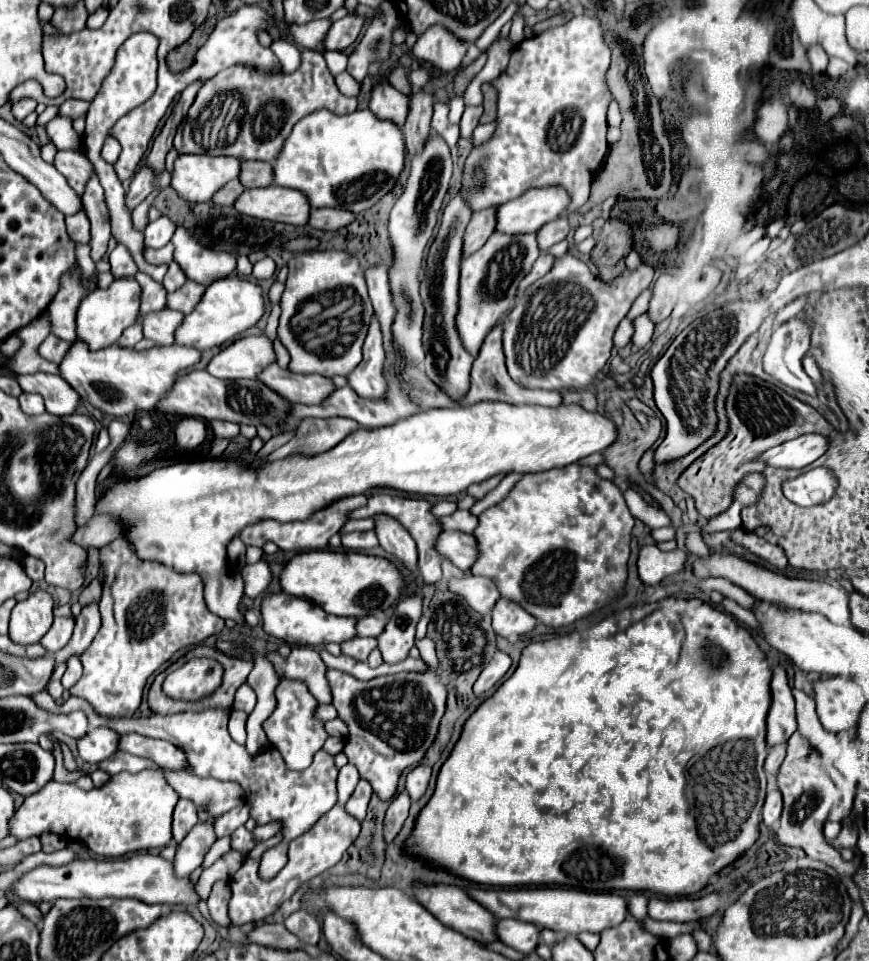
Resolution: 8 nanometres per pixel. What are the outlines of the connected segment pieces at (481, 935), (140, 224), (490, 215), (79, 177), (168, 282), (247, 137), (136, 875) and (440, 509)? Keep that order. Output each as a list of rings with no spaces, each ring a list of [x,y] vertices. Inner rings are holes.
[[[416,885],[414,895],[420,901],[420,905],[424,905],[434,917],[438,917],[444,925],[464,933],[466,937],[472,937],[480,943],[492,943],[498,939],[498,935],[496,935],[498,919],[486,907],[482,907],[478,901],[474,901],[466,891],[452,887],[452,885],[432,885],[432,887]]]
[[[156,185],[154,191],[138,205],[138,209],[132,211],[132,223],[134,223],[134,229],[136,229],[136,231],[144,231],[146,225],[150,223],[150,221],[148,221],[148,211],[150,211],[150,207],[152,207],[152,203],[154,203],[154,199],[158,197],[160,191],[162,191],[162,189]]]
[[[496,207],[476,211],[464,237],[464,255],[474,253],[496,231]]]
[[[58,151],[54,159],[54,167],[66,177],[68,185],[82,195],[86,189],[86,183],[94,175],[94,165],[90,165],[90,159],[76,151]]]
[[[170,263],[170,269],[168,269],[168,273],[166,273],[166,277],[164,277],[164,285],[166,285],[166,291],[168,293],[174,293],[176,289],[180,289],[184,283],[186,283],[186,273],[180,269],[180,265],[178,263]]]
[[[304,51],[302,65],[294,75],[266,77],[248,67],[230,67],[202,85],[198,99],[188,109],[174,139],[176,151],[202,155],[232,155],[242,159],[274,161],[292,127],[306,115],[328,109],[334,115],[348,115],[356,109],[356,99],[346,97],[336,87],[332,73],[326,67],[320,51]]]
[[[134,853],[126,859],[100,861],[100,859],[74,859],[72,863],[50,867],[38,865],[26,871],[18,881],[10,885],[10,891],[20,901],[54,903],[60,897],[70,899],[102,899],[102,897],[132,897],[144,903],[170,903],[170,905],[198,905],[198,895],[190,879],[178,879],[172,873],[172,863],[152,853]]]
[[[438,501],[438,503],[434,505],[434,515],[438,515],[438,517],[450,515],[450,513],[454,513],[454,511],[458,511],[458,503],[456,503],[456,501]]]

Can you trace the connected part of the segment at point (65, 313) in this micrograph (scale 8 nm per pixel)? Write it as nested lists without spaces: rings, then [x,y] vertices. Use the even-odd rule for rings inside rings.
[[[72,273],[62,275],[62,287],[50,303],[52,331],[64,341],[76,341],[76,313],[82,297],[90,291],[86,287],[72,287]]]

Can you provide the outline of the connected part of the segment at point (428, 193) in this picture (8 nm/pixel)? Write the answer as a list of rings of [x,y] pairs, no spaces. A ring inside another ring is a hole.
[[[432,131],[432,135],[426,139],[424,147],[412,157],[412,169],[410,177],[406,183],[406,189],[402,197],[396,201],[392,213],[390,213],[390,239],[394,241],[394,251],[396,259],[390,269],[390,285],[394,293],[394,303],[398,305],[398,317],[394,321],[394,337],[402,341],[402,349],[412,361],[422,363],[422,317],[424,317],[424,307],[418,295],[420,279],[420,261],[422,261],[422,251],[432,237],[432,229],[438,219],[438,211],[442,207],[442,199],[448,191],[448,183],[452,177],[452,159],[450,159],[450,149],[446,141]]]

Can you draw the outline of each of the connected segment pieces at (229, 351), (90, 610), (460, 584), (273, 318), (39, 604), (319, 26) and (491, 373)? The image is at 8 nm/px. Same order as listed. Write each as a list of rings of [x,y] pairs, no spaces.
[[[266,335],[242,337],[220,351],[208,371],[220,379],[256,379],[268,365],[276,363],[272,341]]]
[[[98,601],[82,607],[82,613],[76,617],[76,629],[74,629],[72,639],[68,641],[66,647],[62,647],[60,651],[56,651],[52,655],[54,665],[68,663],[68,659],[74,655],[80,657],[92,645],[92,641],[100,629],[100,623],[102,623],[102,617],[100,617],[100,609],[98,609]]]
[[[468,575],[464,579],[452,579],[450,591],[462,595],[464,601],[482,615],[492,613],[496,601],[500,599],[500,593],[494,581],[488,577],[476,577],[476,575]]]
[[[276,303],[276,305],[272,307],[272,313],[270,313],[270,317],[268,317],[268,325],[266,325],[266,335],[268,335],[270,339],[272,339],[272,337],[274,337],[274,333],[276,333],[278,317],[280,317],[280,305]]]
[[[38,591],[32,593],[26,601],[16,603],[10,617],[8,637],[18,645],[34,645],[48,633],[52,627],[52,595]]]
[[[318,19],[306,25],[284,25],[284,33],[288,33],[294,39],[294,43],[300,47],[322,49],[322,39],[328,27],[330,27],[328,19]]]
[[[496,325],[484,339],[478,359],[474,361],[472,367],[472,377],[480,377],[480,401],[504,401],[512,405],[542,405],[542,407],[558,407],[562,403],[562,395],[558,391],[542,391],[542,389],[528,389],[518,385],[506,369],[504,361],[504,351],[502,351],[502,327]]]

